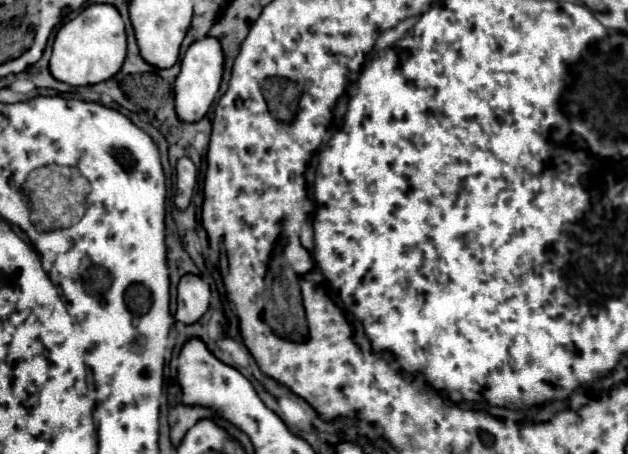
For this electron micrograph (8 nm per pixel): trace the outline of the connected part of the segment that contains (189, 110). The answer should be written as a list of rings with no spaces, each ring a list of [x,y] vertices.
[[[203,38],[189,46],[181,60],[181,72],[175,80],[175,112],[181,122],[199,122],[215,100],[223,76],[223,50],[217,38]]]

